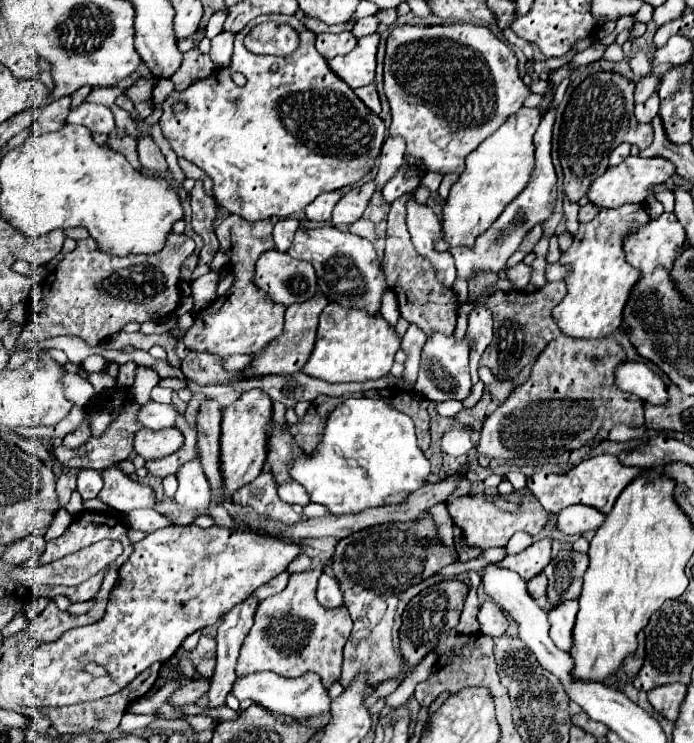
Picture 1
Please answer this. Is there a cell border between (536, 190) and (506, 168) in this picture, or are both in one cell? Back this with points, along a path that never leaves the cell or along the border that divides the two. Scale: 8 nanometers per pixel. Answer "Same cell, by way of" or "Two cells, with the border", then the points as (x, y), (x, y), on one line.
Two cells, with the border (492, 226), (508, 207), (508, 204), (511, 204), (528, 185), (535, 162), (533, 137), (540, 125)

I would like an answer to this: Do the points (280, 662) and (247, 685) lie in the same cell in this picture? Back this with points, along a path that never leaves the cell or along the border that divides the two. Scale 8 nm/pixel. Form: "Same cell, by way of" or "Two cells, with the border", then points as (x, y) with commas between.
Two cells, with the border (237, 677), (247, 676), (256, 672), (270, 671), (284, 678), (299, 678), (308, 672), (313, 672), (320, 677), (321, 683), (329, 689)

